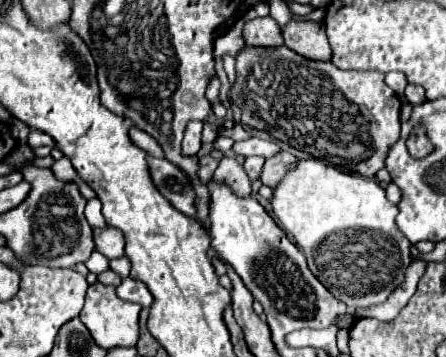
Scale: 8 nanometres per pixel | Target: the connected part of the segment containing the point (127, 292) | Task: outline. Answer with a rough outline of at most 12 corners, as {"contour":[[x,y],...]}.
{"contour":[[131,277],[117,287],[123,301],[149,307],[153,295],[145,283]]}

